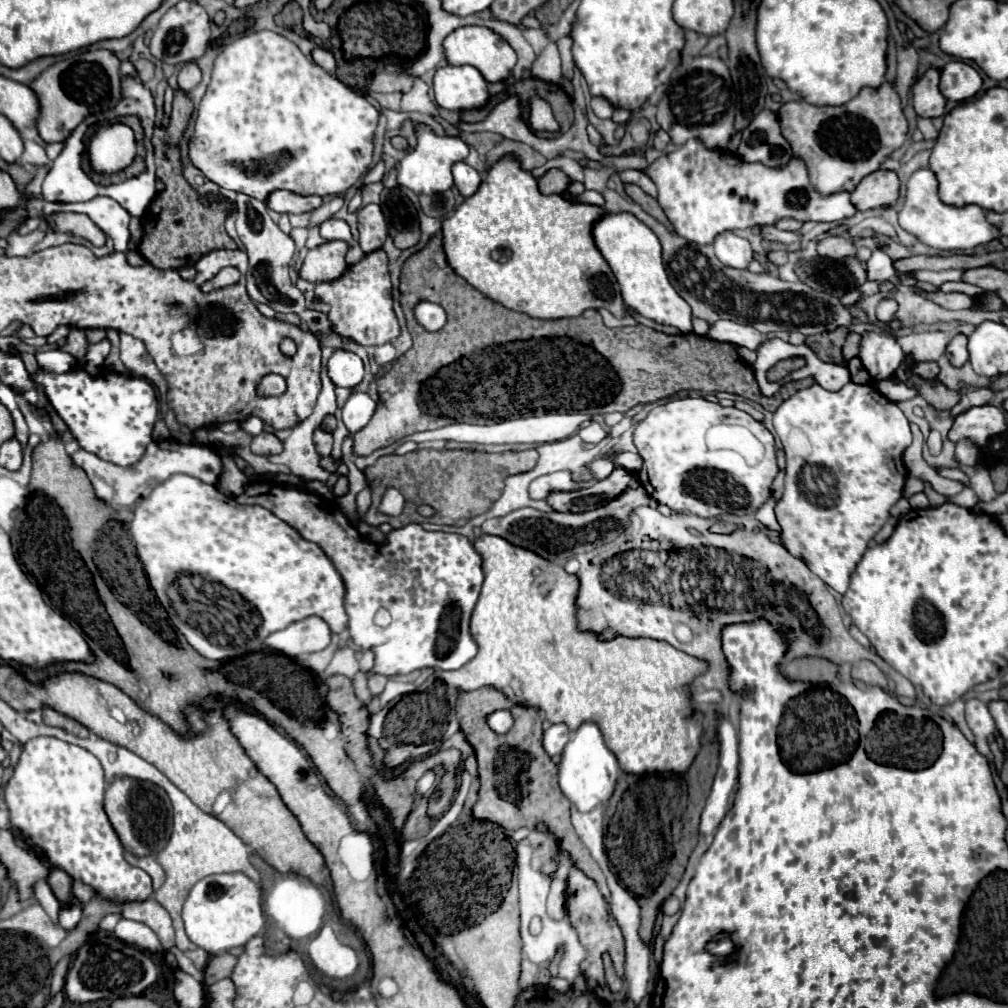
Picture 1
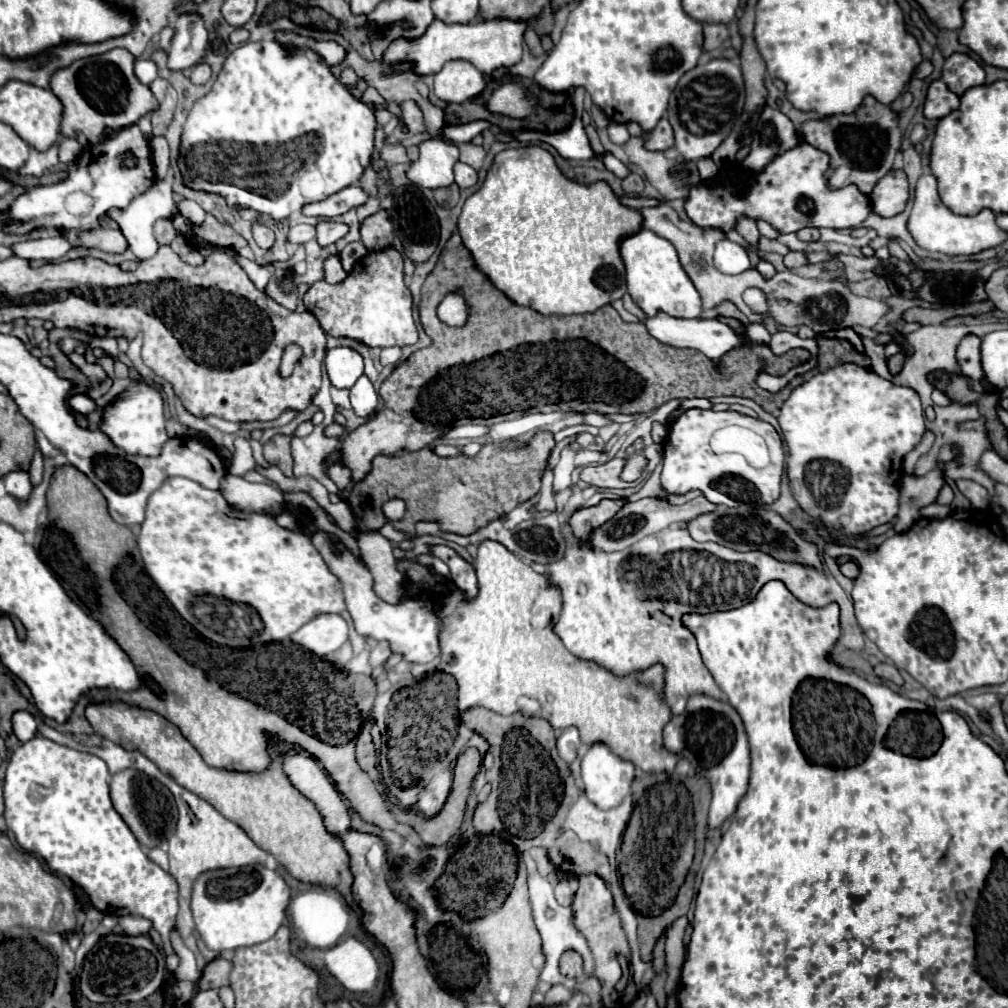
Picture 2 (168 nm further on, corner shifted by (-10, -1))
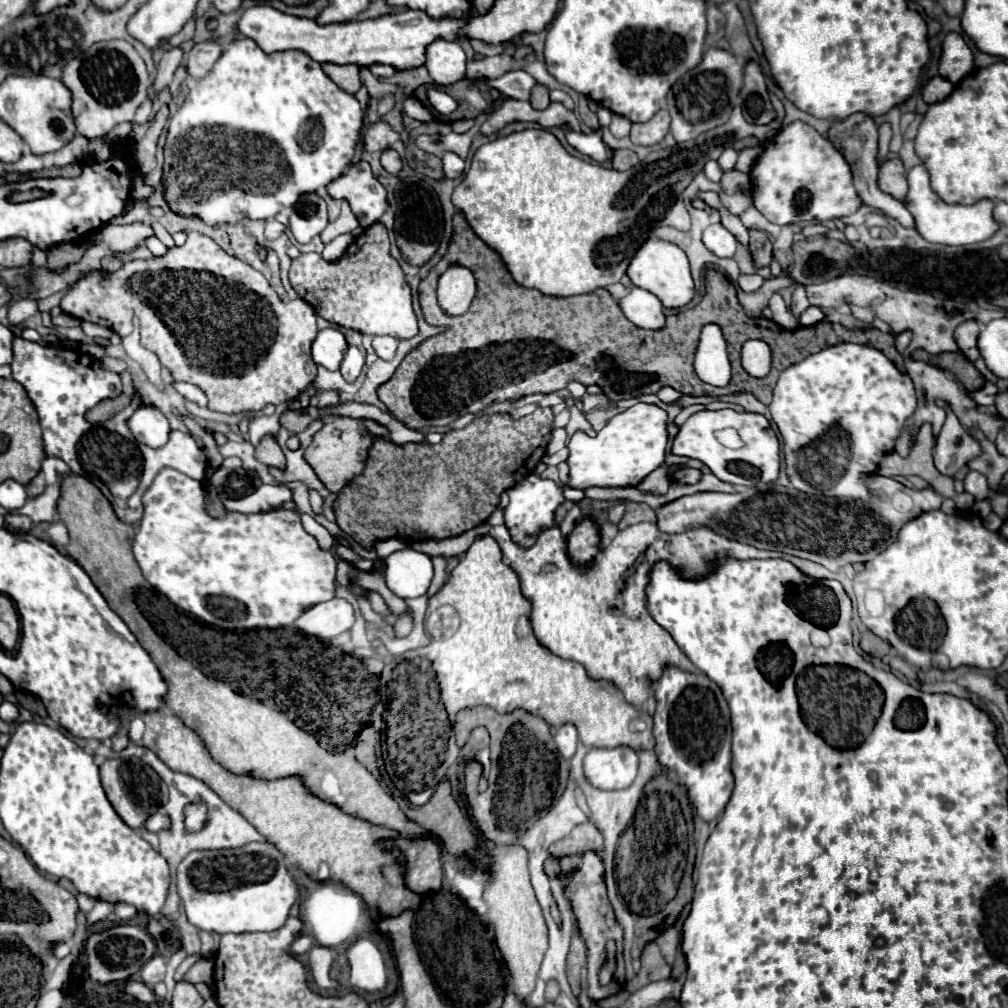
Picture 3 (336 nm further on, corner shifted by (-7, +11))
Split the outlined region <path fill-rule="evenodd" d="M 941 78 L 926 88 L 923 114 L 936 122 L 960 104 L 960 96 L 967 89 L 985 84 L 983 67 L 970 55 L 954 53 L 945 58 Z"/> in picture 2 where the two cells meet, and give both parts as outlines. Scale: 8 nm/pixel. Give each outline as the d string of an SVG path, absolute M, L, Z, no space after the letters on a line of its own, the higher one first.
M954 53L945 58L943 65L941 79L956 95L961 96L967 89L985 84L983 67L970 55Z
M941 78L926 88L924 100L923 114L932 122L945 117L960 104L960 96L950 91Z

